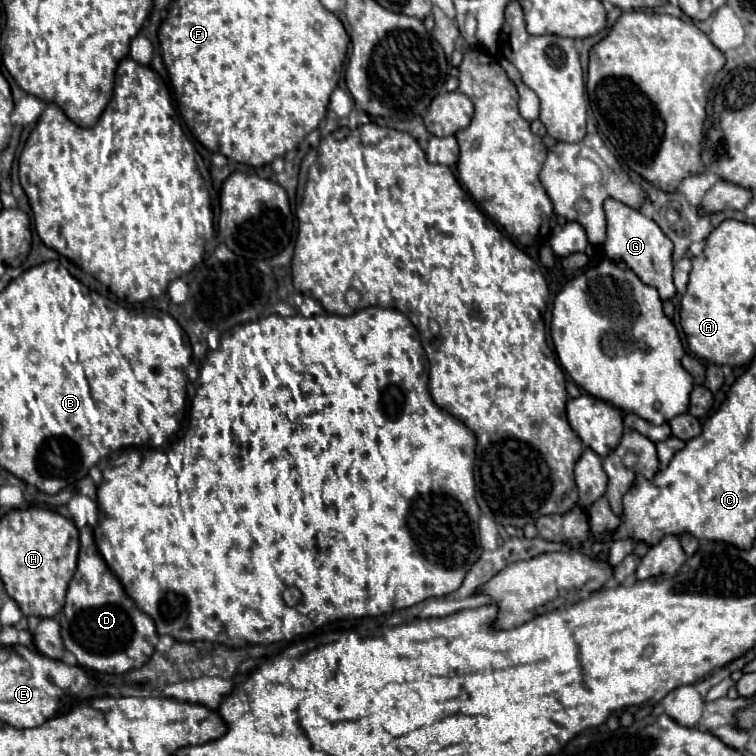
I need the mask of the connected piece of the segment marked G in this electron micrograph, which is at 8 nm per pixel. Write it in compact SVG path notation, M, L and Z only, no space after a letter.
M613 198L605 202L605 216L607 216L607 238L603 252L605 256L615 262L623 270L631 270L643 284L655 286L659 292L659 298L673 300L675 298L675 284L673 284L673 262L671 252L673 244L671 240L661 232L661 228L647 216L643 216L639 210L633 210Z

